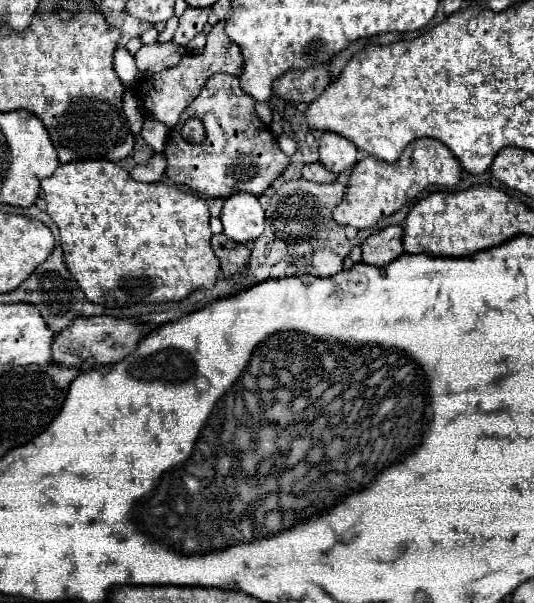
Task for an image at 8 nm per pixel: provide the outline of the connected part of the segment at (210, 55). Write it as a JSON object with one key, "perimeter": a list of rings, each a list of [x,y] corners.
{"perimeter":[[[219,22],[213,26],[213,30],[207,36],[207,46],[201,54],[183,54],[183,58],[179,60],[177,66],[167,68],[159,74],[153,74],[149,78],[141,80],[139,86],[139,98],[145,106],[147,116],[161,120],[163,124],[167,124],[169,128],[173,128],[179,122],[181,112],[191,104],[191,100],[199,94],[199,90],[203,88],[205,80],[209,78],[209,74],[215,72],[227,72],[233,76],[241,76],[243,72],[243,56],[241,50],[229,40],[229,36],[225,34],[225,24]]]}

